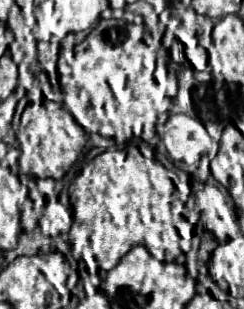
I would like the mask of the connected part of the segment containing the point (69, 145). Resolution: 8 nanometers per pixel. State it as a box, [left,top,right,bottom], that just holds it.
[16,100,88,180]

